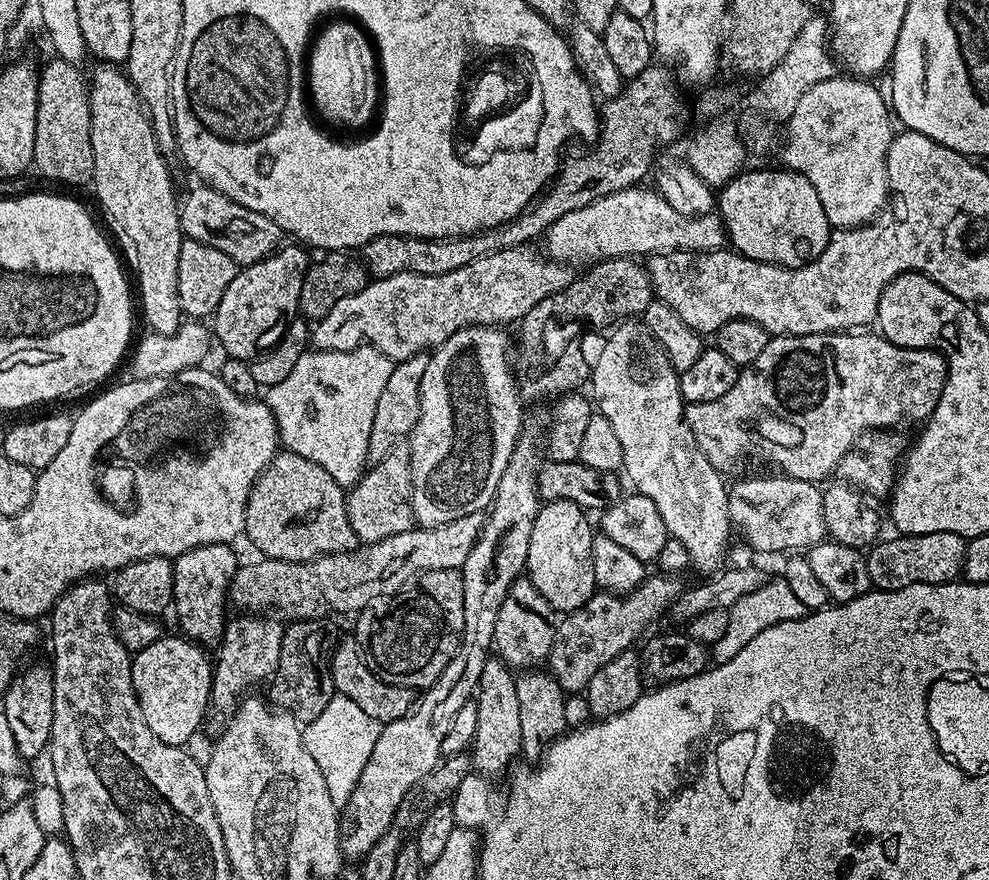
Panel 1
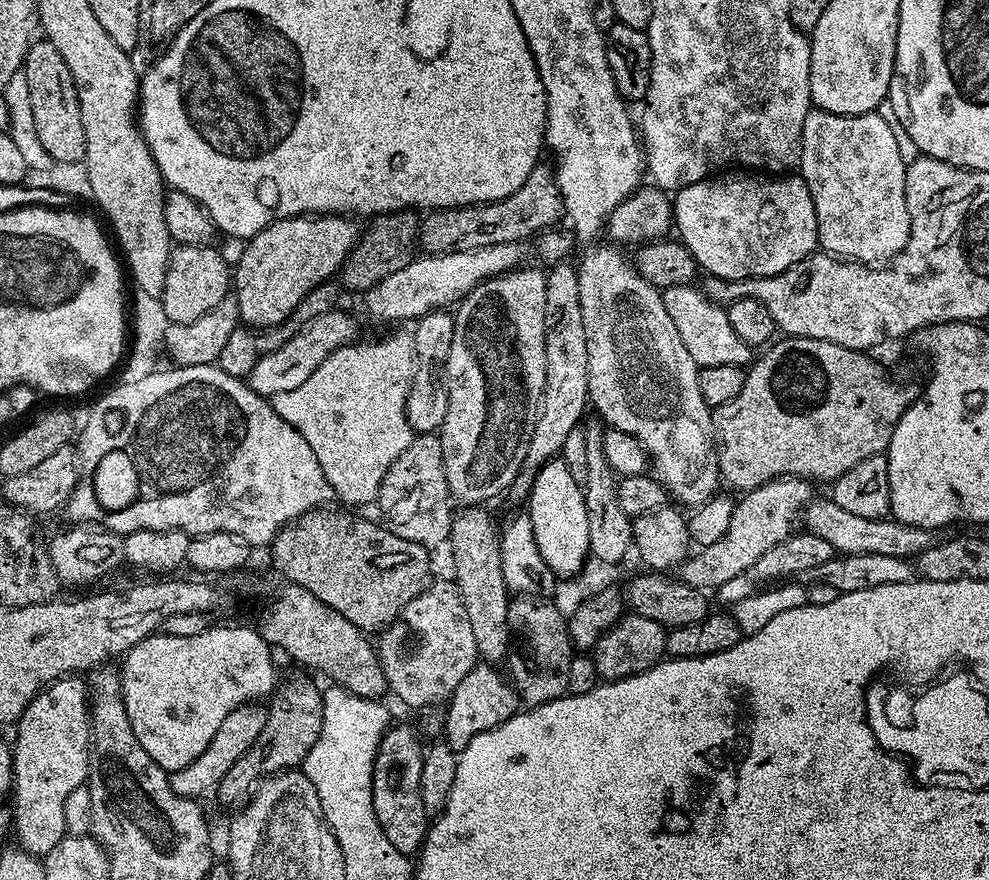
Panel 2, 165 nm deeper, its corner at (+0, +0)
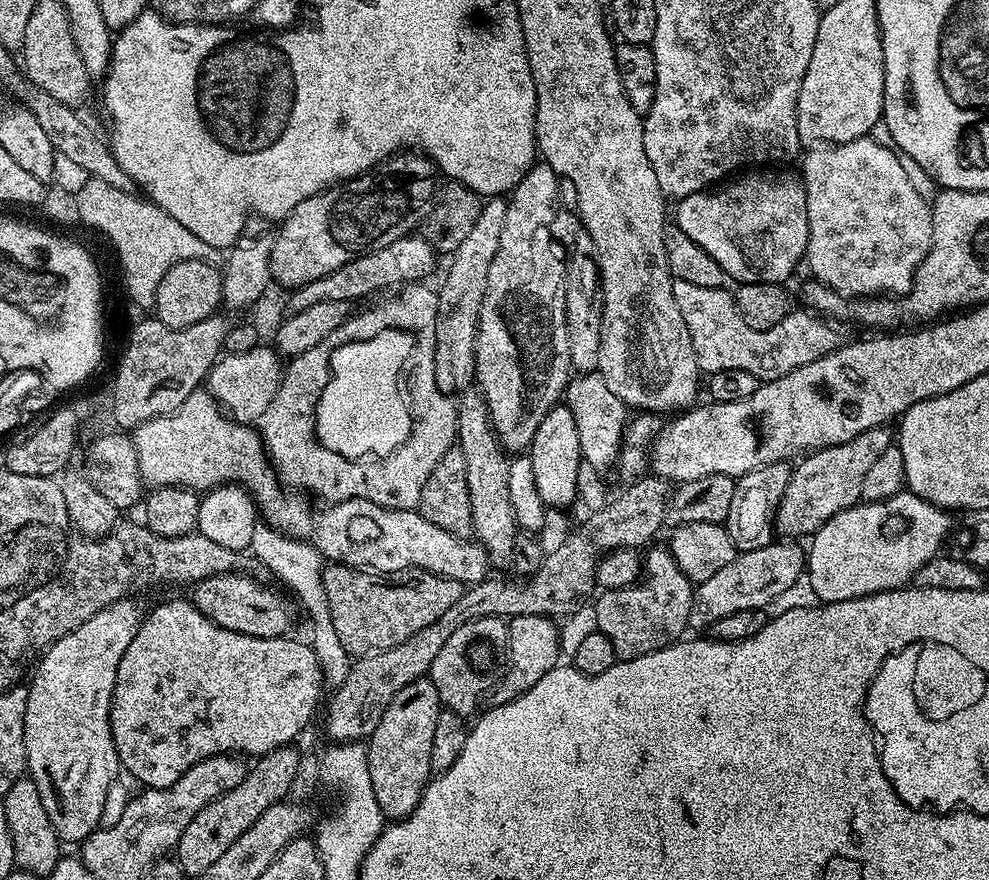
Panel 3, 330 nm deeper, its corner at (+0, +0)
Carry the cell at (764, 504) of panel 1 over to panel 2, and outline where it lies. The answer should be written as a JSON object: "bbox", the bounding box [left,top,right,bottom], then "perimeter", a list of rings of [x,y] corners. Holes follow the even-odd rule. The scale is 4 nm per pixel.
{"bbox":[804,499,935,558],"perimeter":[[[815,499],[804,512],[805,527],[814,531],[820,538],[826,538],[833,551],[841,555],[850,554],[883,554],[890,557],[914,558],[935,543],[935,535],[931,529],[914,527],[898,523],[884,517],[882,519],[861,518],[858,514],[847,513],[832,499]]]}

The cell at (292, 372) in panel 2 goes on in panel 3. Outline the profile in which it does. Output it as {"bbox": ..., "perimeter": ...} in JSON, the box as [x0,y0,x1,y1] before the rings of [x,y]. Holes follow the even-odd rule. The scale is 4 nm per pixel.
{"bbox":[206,346,282,425],"perimeter":[[[257,346],[254,350],[246,350],[246,354],[221,355],[208,372],[206,391],[219,402],[227,415],[240,424],[255,425],[260,416],[266,414],[266,406],[274,402],[274,394],[278,394],[282,357],[275,347],[264,347]]]}

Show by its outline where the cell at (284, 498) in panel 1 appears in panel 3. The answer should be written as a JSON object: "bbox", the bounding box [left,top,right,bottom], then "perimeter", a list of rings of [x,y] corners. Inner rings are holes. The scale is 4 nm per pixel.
{"bbox":[322,562,466,658],"perimeter":[[[335,562],[323,569],[322,582],[334,630],[353,658],[390,650],[406,642],[418,630],[437,621],[466,589],[457,580],[433,572],[409,570],[377,574]]]}

